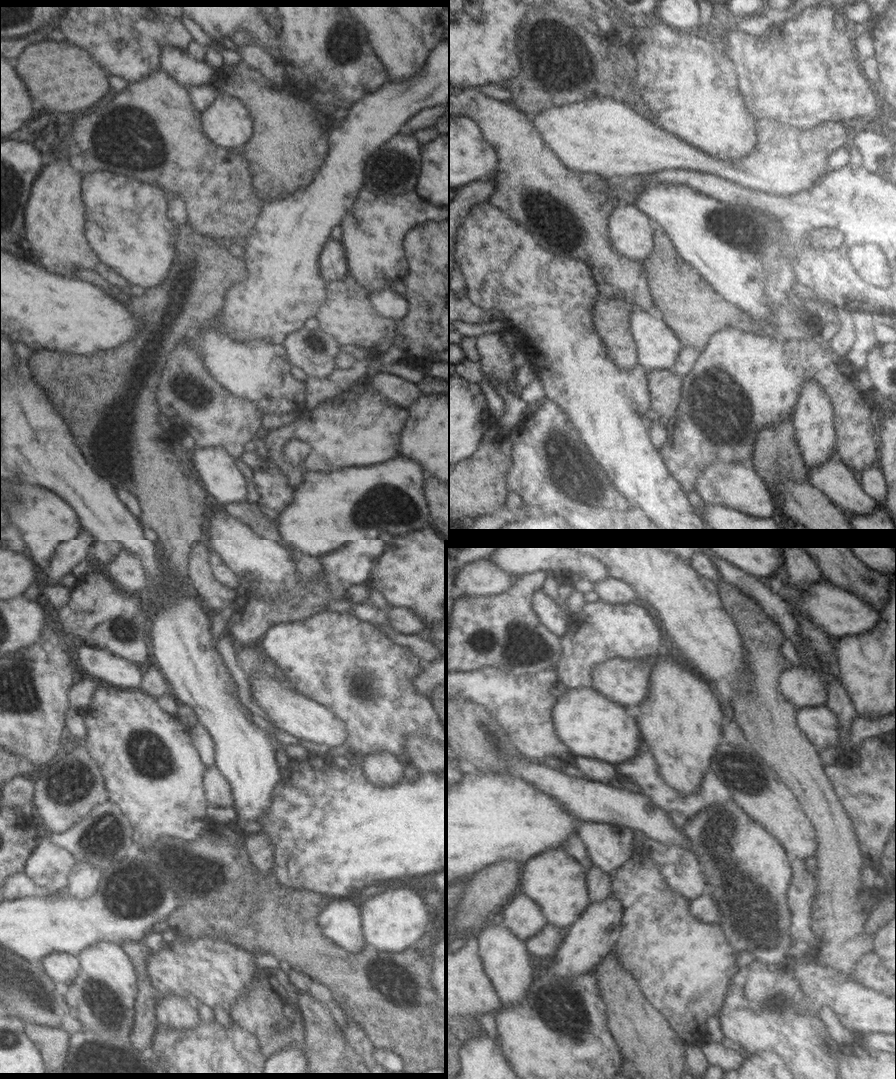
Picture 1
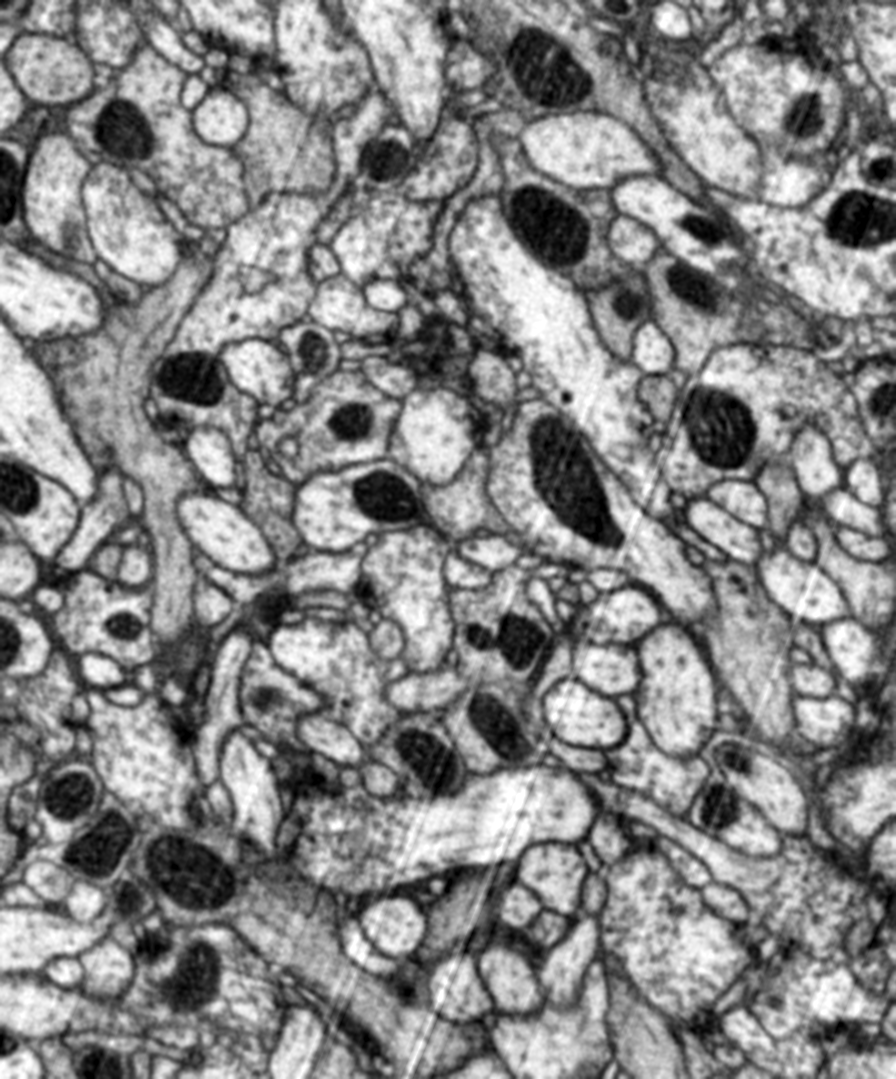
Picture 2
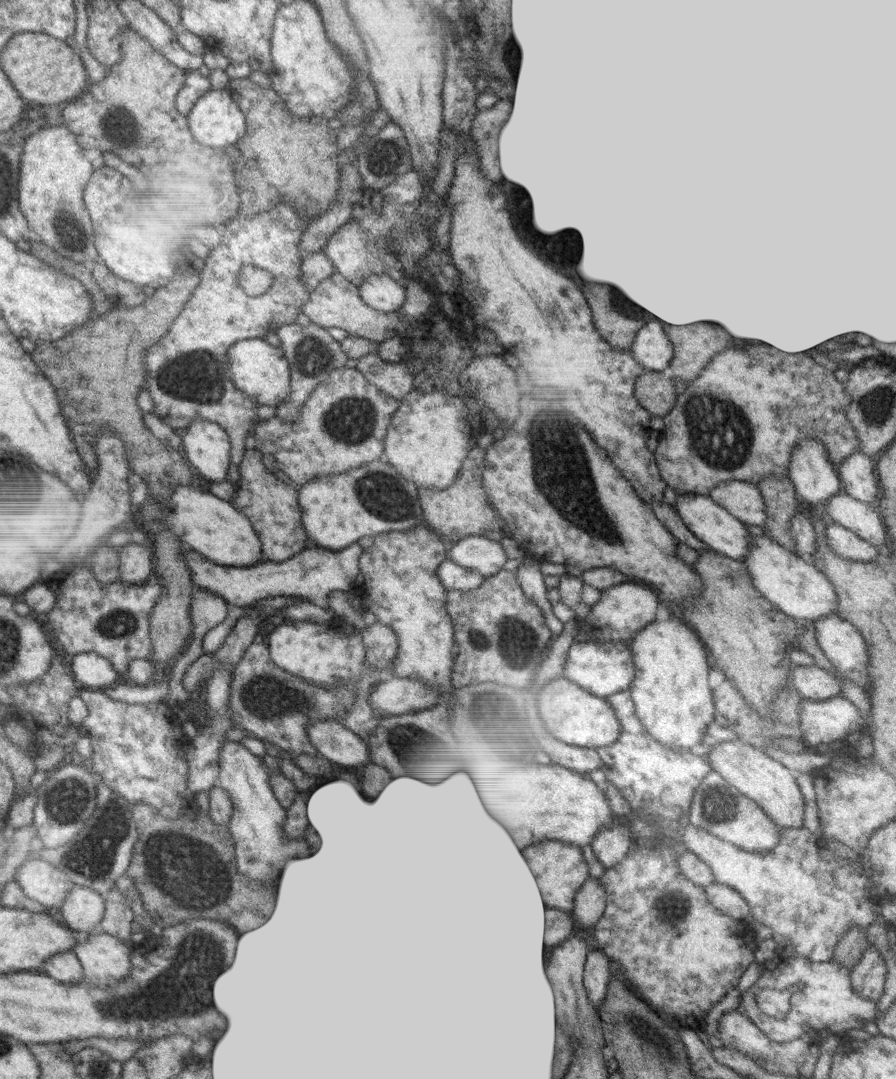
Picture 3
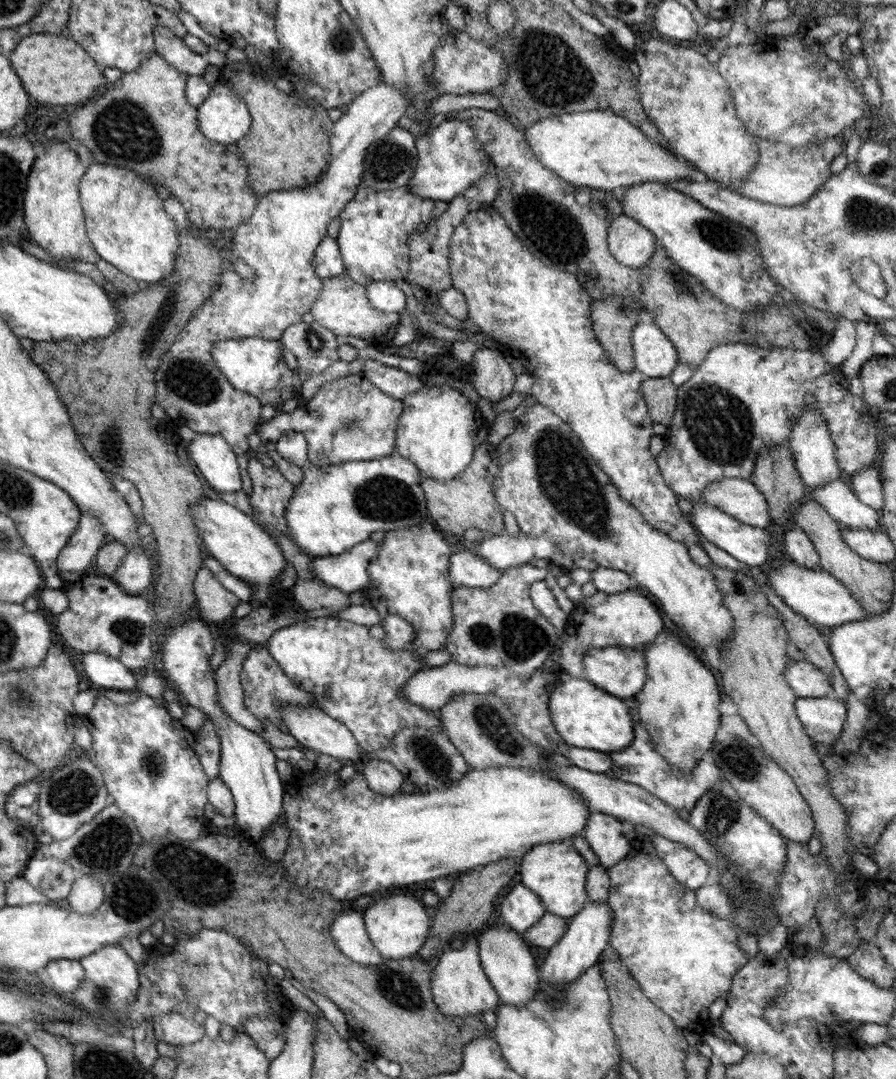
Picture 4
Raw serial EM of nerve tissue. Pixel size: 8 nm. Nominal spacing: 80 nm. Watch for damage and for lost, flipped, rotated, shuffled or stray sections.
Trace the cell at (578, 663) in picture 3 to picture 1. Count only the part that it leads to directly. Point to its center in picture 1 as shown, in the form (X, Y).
(626, 681)

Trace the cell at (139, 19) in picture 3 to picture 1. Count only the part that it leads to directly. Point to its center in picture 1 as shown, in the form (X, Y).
(191, 73)

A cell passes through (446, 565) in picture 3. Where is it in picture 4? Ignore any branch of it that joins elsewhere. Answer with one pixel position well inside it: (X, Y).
(466, 570)

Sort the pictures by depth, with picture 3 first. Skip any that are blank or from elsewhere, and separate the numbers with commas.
3, 2, 4, 1

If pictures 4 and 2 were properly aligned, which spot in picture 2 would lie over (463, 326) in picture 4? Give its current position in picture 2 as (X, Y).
(463, 326)

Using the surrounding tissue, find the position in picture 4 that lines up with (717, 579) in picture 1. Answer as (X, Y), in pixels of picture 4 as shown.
(718, 571)

